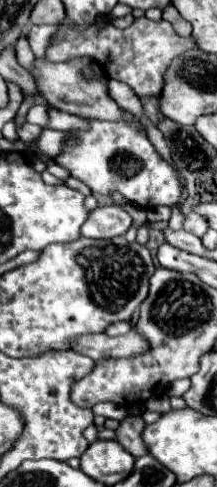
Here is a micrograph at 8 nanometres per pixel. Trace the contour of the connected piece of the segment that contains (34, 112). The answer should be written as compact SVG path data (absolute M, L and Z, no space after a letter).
M35 105L29 109L27 113L27 121L33 125L39 125L41 129L49 129L49 115L47 115L47 107L45 105Z

